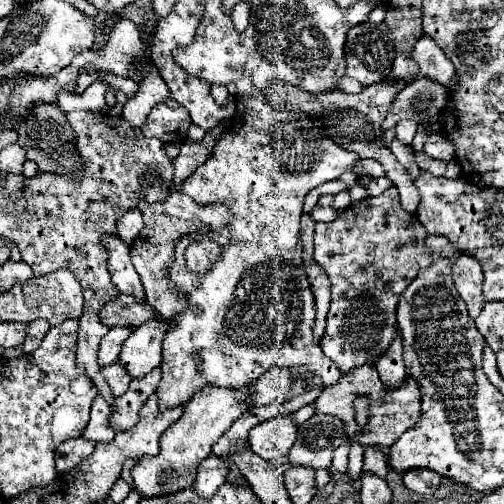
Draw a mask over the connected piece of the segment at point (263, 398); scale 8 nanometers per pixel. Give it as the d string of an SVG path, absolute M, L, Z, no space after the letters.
M287 367L269 369L257 381L253 381L251 387L253 387L253 395L247 397L251 407L261 407L273 401L283 401L291 389L291 371Z

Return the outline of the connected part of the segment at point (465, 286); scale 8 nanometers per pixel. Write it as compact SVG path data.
M459 255L453 265L453 279L455 279L455 287L461 295L461 299L467 305L471 319L477 319L477 315L481 313L481 309L485 305L483 291L481 291L483 271L481 271L479 261L471 255Z

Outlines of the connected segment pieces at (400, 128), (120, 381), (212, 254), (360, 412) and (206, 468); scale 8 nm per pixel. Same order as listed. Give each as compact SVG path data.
M401 121L396 125L396 138L405 145L410 145L417 132L417 122Z
M115 363L115 365L109 365L109 367L103 367L101 371L105 373L105 379L109 381L109 385L111 385L115 397L123 395L123 393L129 389L131 377L129 377L129 373L125 371L125 367L123 367L121 363Z
M207 237L199 243L193 243L187 247L185 251L185 261L187 261L187 267L191 271L197 271L197 273L207 273L209 267L213 265L213 261L217 261L217 257L221 255L221 247L215 245L213 241L209 241Z
M361 397L361 399L355 399L357 423L359 423L359 427L361 427L361 429L367 425L367 407L369 407L369 399L365 399L365 397Z
M209 455L205 461L201 461L199 471L197 471L197 479L193 485L199 493L199 497L203 497L203 499L213 497L215 491L227 481L227 473L229 473L227 459L221 459L217 455Z

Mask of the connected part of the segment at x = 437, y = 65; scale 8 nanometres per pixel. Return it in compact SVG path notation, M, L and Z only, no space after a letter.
M427 35L417 41L413 49L413 59L419 63L421 77L427 77L441 85L449 85L449 79L455 75L453 63L445 57L441 47Z

